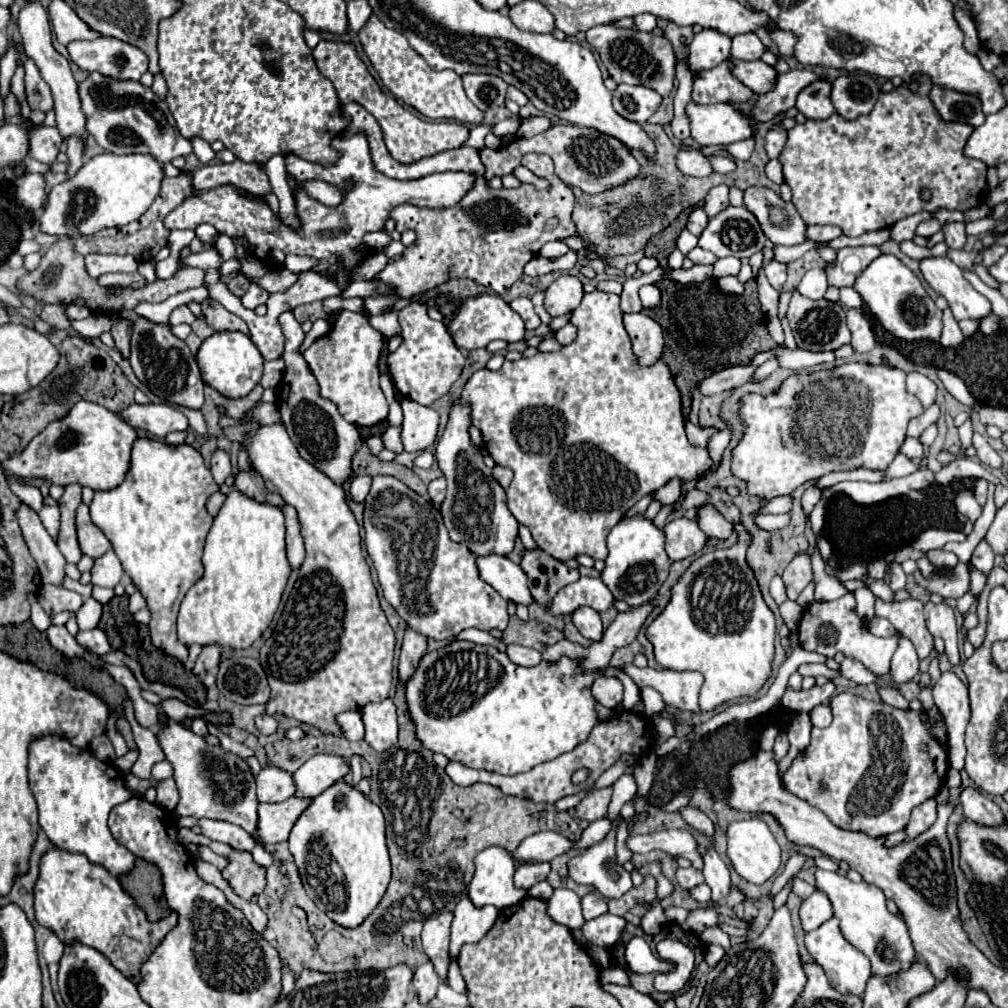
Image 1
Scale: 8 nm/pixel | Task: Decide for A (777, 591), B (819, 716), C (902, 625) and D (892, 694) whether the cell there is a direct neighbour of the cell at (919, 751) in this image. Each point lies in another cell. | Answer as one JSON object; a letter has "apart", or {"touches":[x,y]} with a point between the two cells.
{"A":"apart","B":{"touches":[831,718]},"C":"apart","D":{"touches":[894,707]}}

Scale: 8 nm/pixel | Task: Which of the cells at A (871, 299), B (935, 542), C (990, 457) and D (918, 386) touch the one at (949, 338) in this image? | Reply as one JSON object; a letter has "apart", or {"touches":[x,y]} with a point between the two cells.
{"A":{"touches":[941,325]},"B":"apart","C":"apart","D":"apart"}

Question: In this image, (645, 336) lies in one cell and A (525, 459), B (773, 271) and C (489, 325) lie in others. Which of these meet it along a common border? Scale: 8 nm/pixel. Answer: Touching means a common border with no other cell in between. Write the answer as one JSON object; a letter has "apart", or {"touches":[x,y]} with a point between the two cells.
{"A":{"touches":[632,346]},"B":"apart","C":"apart"}

